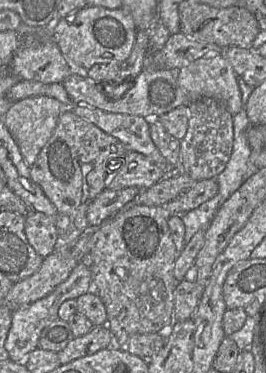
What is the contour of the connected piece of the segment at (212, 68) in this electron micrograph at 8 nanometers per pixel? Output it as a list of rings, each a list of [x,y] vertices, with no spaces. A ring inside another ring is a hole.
[[[206,54],[176,71],[177,82],[182,90],[192,99],[199,97],[214,98],[222,102],[234,116],[242,108],[242,94],[238,77],[224,54]]]

